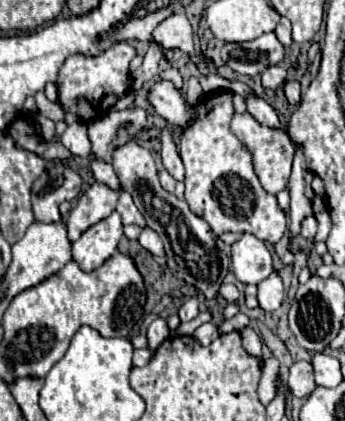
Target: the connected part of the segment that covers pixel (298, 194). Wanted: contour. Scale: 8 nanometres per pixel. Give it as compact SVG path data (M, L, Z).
M295 146L295 158L293 158L293 172L289 178L289 192L291 192L291 234L297 234L301 230L301 220L309 214L311 210L311 200L313 200L313 190L311 190L311 180L313 174L307 168L303 148Z

